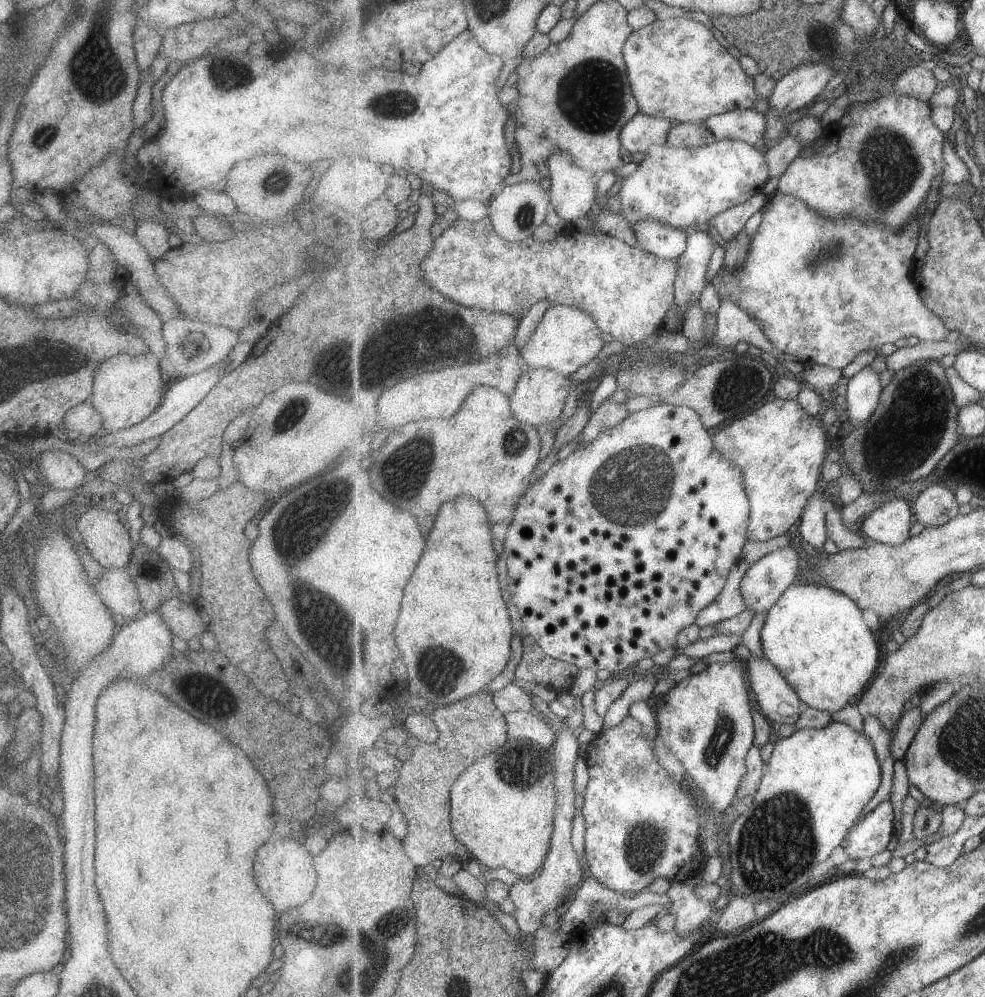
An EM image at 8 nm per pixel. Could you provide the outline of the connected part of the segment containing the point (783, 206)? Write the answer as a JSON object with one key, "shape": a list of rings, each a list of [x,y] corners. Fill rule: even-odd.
{"shape":[[[776,190],[768,201],[761,225],[751,237],[746,263],[735,272],[722,266],[709,283],[718,288],[724,300],[735,301],[748,312],[777,350],[796,356],[804,366],[820,364],[842,369],[861,352],[875,350],[879,353],[883,344],[908,336],[919,337],[922,341],[943,341],[950,328],[942,316],[927,306],[919,283],[913,280],[911,273],[911,268],[919,263],[915,253],[919,242],[919,217],[917,210],[910,223],[896,231],[887,223],[862,221],[853,215],[838,219],[826,217],[809,208],[803,200]]]}

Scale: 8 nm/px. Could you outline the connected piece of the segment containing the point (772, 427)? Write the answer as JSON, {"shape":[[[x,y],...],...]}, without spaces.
{"shape":[[[772,397],[749,415],[734,420],[731,425],[721,426],[715,434],[714,447],[722,457],[739,467],[745,477],[751,509],[747,529],[749,541],[784,540],[791,526],[799,522],[806,510],[807,501],[822,487],[821,468],[829,450],[827,440],[829,438],[821,416],[809,414],[797,399],[792,401]]]}

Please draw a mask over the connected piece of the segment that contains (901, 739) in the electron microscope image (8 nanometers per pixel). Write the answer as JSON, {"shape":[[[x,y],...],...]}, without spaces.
{"shape":[[[919,707],[906,710],[897,723],[891,740],[891,754],[895,760],[903,760],[916,734],[923,723],[923,715]]]}

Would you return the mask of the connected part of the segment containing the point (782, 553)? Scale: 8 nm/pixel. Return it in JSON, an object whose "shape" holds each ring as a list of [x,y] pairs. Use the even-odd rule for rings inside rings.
{"shape":[[[783,545],[752,564],[742,580],[748,609],[756,613],[771,610],[795,582],[799,571],[800,556],[789,545]]]}

